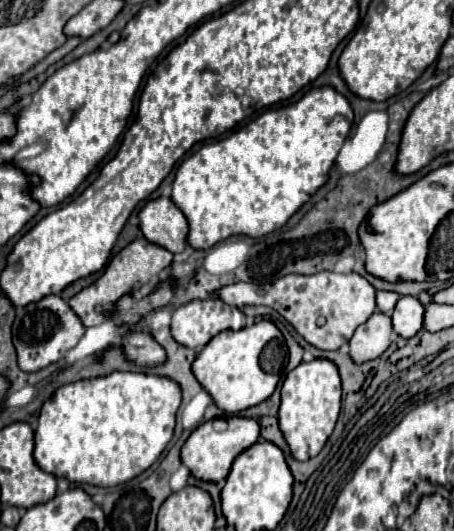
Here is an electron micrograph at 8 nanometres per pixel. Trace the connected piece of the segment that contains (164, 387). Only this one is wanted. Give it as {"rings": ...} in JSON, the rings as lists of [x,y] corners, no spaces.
{"rings":[[[114,371],[108,377],[60,387],[44,401],[34,431],[36,465],[70,483],[116,487],[146,471],[166,449],[174,433],[180,389],[158,375]]]}

